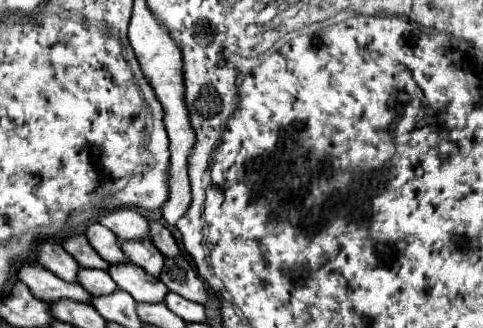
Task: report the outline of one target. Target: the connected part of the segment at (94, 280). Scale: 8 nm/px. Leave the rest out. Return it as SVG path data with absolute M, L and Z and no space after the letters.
M81 269L79 271L79 285L83 289L87 289L93 297L111 295L113 291L117 291L117 285L113 283L111 275L101 269Z

